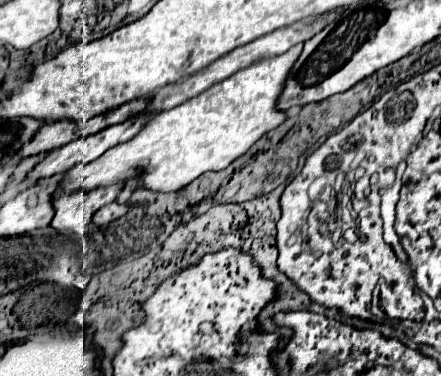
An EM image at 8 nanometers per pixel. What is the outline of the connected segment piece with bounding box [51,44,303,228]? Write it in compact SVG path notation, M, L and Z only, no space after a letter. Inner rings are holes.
M297 44L297 46L293 46L293 50L287 50L281 56L263 58L263 60L251 64L249 68L235 72L227 80L223 80L223 82L215 84L213 88L201 92L199 96L179 104L177 108L157 114L153 118L153 122L149 122L149 126L145 126L145 130L141 130L141 134L135 134L129 142L113 146L101 158L97 158L85 166L75 166L75 168L67 170L63 176L63 190L75 192L75 194L67 196L63 192L63 194L55 196L57 198L53 202L55 218L53 218L51 226L53 228L73 228L73 226L89 224L91 216L105 204L111 204L117 198L117 194L121 192L113 184L121 184L121 188L125 188L129 184L129 180L137 180L137 188L147 188L153 192L175 192L175 190L185 188L189 182L199 178L203 172L211 172L211 170L217 172L217 170L227 168L235 158L245 154L263 134L277 128L285 120L285 112L277 112L277 98L283 90L289 70L295 64L295 60L299 58L301 50L303 50L303 44Z

